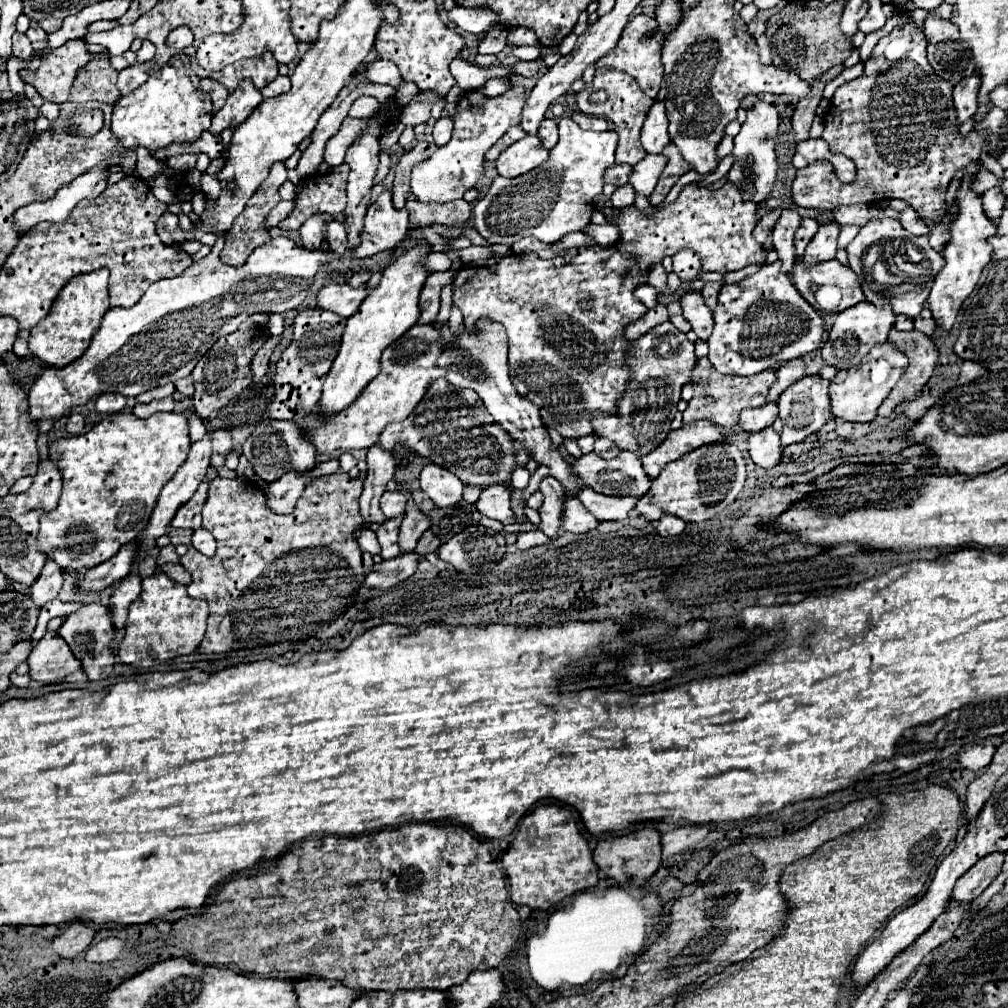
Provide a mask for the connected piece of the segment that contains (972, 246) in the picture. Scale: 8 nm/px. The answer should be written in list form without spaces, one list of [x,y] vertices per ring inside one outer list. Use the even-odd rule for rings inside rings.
[[[965,174],[961,180],[961,186],[957,188],[957,200],[955,200],[957,214],[953,216],[953,220],[949,224],[951,240],[945,244],[945,248],[941,252],[945,258],[945,266],[935,276],[929,298],[927,298],[927,306],[933,312],[933,318],[945,330],[951,330],[963,300],[973,292],[973,288],[979,282],[981,270],[991,260],[991,244],[987,242],[987,238],[997,232],[995,222],[989,220],[989,216],[985,214],[985,210],[981,206],[981,194],[971,188],[975,178],[977,178],[977,174]]]

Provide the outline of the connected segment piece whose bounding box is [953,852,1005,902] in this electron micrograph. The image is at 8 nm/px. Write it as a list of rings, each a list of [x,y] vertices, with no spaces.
[[[995,852],[981,858],[973,868],[969,868],[955,884],[953,898],[959,902],[975,900],[1001,872],[1005,860],[1005,852]]]

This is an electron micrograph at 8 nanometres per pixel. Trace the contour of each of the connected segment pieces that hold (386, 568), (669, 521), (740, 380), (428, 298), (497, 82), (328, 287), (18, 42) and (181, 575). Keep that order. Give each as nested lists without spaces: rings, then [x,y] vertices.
[[[415,552],[401,554],[397,558],[391,558],[389,562],[385,560],[385,562],[373,566],[373,570],[367,574],[363,584],[367,588],[387,590],[387,588],[395,586],[397,582],[407,580],[409,576],[413,576],[413,572],[417,570],[417,560],[419,560],[419,556]]]
[[[663,514],[661,520],[657,522],[657,532],[661,536],[677,536],[683,532],[683,528],[685,528],[685,522],[671,514]]]
[[[697,358],[697,364],[693,368],[693,376],[691,376],[691,386],[695,390],[695,396],[689,400],[687,410],[683,412],[683,422],[691,424],[695,420],[707,418],[713,422],[719,422],[721,426],[735,426],[739,412],[751,406],[763,406],[769,394],[769,388],[773,386],[773,382],[777,380],[777,372],[773,370],[765,370],[753,376],[725,376],[719,374],[717,370],[713,370],[713,364],[707,358]]]
[[[431,272],[421,288],[421,296],[419,296],[419,308],[421,308],[421,316],[417,320],[417,324],[433,324],[433,318],[437,316],[439,310],[439,292],[441,286],[445,286],[445,282],[453,282],[453,272]]]
[[[491,78],[491,80],[487,80],[487,82],[483,84],[481,92],[483,92],[483,94],[489,94],[489,96],[499,96],[499,94],[503,94],[505,90],[509,90],[509,86],[511,86],[509,78]]]
[[[325,284],[319,294],[317,294],[317,306],[331,310],[343,318],[349,318],[351,314],[357,312],[357,308],[361,306],[361,302],[367,296],[367,286],[361,284],[357,288],[349,286],[349,284]]]
[[[15,32],[13,34],[13,54],[19,56],[21,60],[31,60],[33,48],[31,48],[29,38],[23,32]]]
[[[165,564],[165,572],[169,574],[169,578],[173,578],[173,580],[177,580],[181,584],[191,582],[191,574],[181,564]]]

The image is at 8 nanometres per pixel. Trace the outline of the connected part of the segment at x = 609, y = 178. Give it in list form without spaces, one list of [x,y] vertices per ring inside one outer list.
[[[613,164],[613,166],[609,166],[605,170],[603,180],[613,184],[613,186],[623,186],[623,184],[627,184],[629,174],[631,174],[631,166],[629,164]]]

